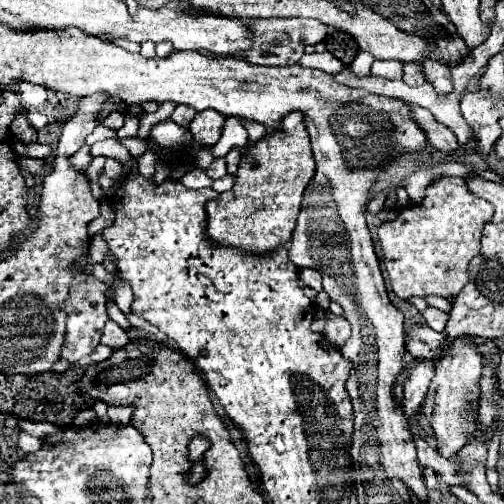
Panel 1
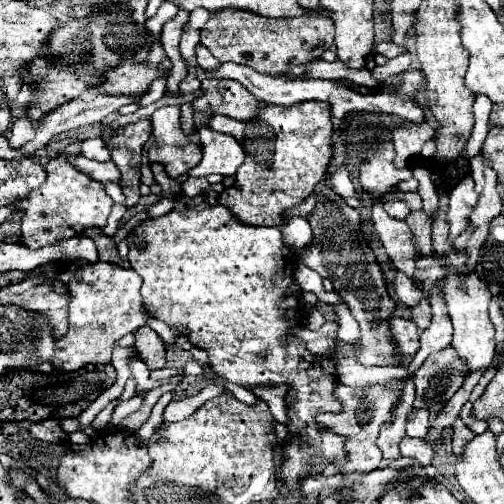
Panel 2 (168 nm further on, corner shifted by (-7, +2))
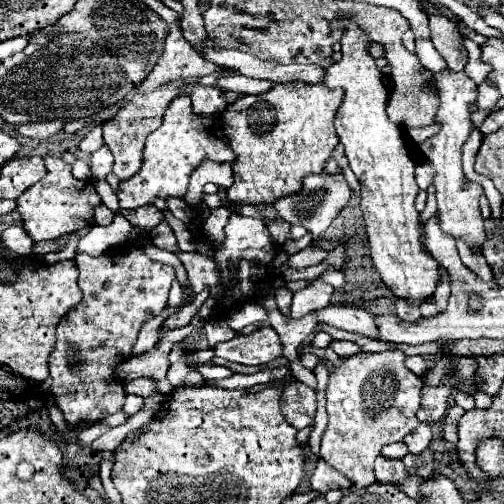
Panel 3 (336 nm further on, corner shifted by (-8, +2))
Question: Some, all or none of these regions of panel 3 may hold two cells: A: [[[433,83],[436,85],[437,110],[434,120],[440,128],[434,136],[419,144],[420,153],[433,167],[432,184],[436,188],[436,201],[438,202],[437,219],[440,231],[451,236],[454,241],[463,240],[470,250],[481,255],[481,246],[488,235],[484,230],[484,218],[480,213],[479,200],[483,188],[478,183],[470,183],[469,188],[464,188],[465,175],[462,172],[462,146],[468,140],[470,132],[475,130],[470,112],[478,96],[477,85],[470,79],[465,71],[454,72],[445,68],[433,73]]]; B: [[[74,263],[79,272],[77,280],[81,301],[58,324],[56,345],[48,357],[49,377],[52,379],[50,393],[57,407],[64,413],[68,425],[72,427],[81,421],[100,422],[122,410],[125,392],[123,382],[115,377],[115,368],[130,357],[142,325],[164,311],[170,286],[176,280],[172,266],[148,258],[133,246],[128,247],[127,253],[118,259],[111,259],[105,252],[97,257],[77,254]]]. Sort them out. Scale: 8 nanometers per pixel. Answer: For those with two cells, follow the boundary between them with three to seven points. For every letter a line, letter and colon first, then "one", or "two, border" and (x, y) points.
A: one
B: one

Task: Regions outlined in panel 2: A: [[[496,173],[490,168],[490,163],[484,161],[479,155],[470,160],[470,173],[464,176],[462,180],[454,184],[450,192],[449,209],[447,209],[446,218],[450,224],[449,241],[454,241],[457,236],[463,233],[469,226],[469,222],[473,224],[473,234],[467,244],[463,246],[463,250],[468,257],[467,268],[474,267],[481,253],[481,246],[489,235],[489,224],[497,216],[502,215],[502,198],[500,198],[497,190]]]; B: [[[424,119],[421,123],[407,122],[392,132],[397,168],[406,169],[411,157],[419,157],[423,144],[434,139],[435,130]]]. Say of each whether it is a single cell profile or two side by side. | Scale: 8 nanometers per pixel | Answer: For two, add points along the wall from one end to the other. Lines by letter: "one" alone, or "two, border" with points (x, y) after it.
A: two, border (470, 172), (477, 198), (474, 208), (468, 215), (468, 222)
B: one

